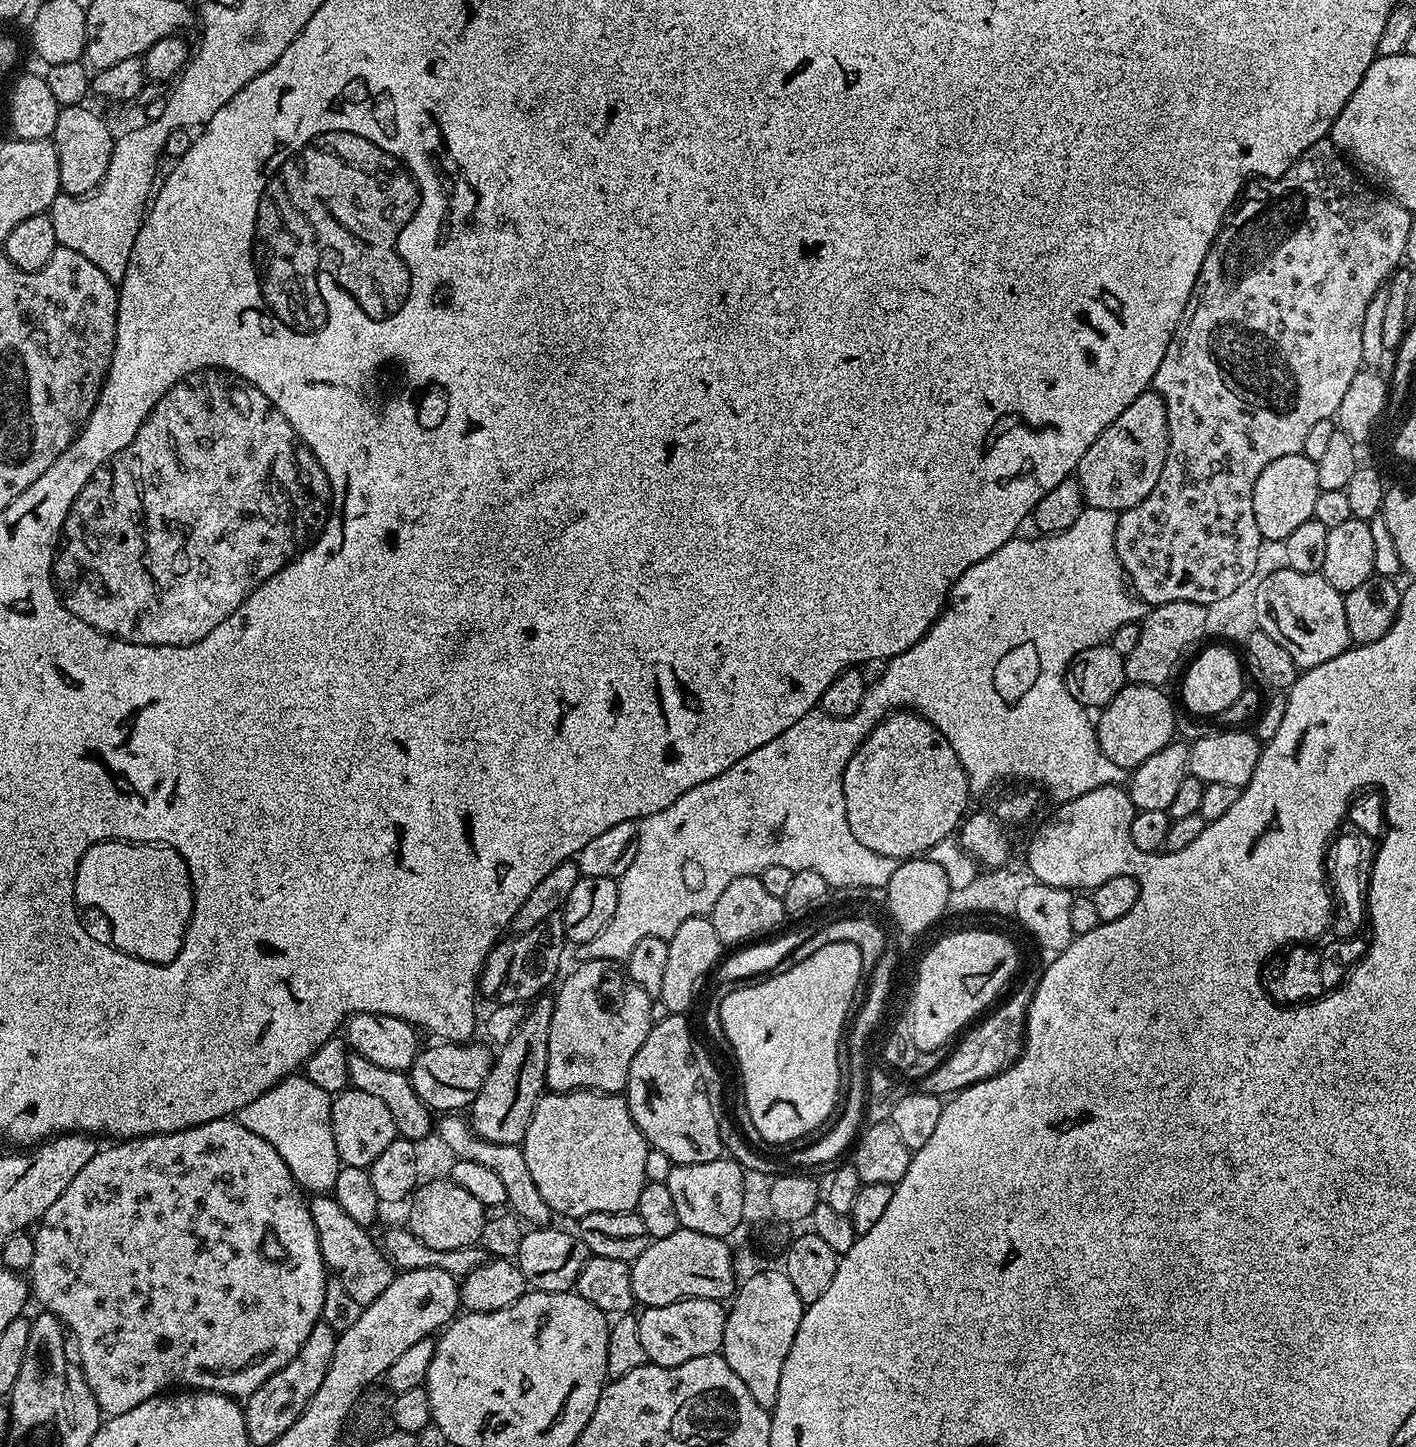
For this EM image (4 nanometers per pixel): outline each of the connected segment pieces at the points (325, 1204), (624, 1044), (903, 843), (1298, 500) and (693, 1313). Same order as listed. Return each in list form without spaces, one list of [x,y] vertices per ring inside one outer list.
[[[313,1195],[308,1205],[310,1218],[314,1222],[314,1230],[318,1236],[318,1246],[324,1259],[324,1267],[346,1288],[354,1301],[366,1306],[390,1286],[390,1282],[398,1275],[383,1247],[368,1237],[369,1229],[363,1224],[354,1222],[350,1214],[338,1206],[335,1195]]]
[[[584,960],[580,965],[569,974],[563,977],[559,985],[560,993],[554,996],[554,1018],[550,1018],[550,1058],[546,1062],[545,1085],[552,1092],[578,1092],[581,1090],[591,1090],[593,1092],[602,1092],[605,1094],[620,1094],[627,1089],[628,1075],[630,1074],[630,1062],[634,1062],[634,1054],[646,1042],[646,1034],[650,1034],[653,1022],[650,1020],[650,1006],[653,997],[642,990],[642,986],[634,986],[634,982],[629,978],[627,971],[619,963],[610,960]]]
[[[896,710],[893,711],[891,716],[885,716],[877,724],[873,732],[862,741],[856,753],[850,758],[850,762],[844,771],[844,797],[846,798],[846,818],[850,822],[850,830],[854,830],[854,838],[858,838],[858,842],[862,842],[862,846],[867,846],[868,849],[874,850],[878,854],[888,856],[892,862],[899,862],[909,858],[923,857],[936,843],[946,839],[947,836],[953,835],[959,829],[966,813],[969,811],[968,799],[970,799],[970,793],[968,779],[962,770],[962,762],[958,762],[958,754],[954,754],[950,742],[946,742],[946,738],[942,738],[940,731],[929,720],[923,720],[915,712]]]
[[[1303,452],[1286,454],[1286,458],[1270,462],[1270,466],[1258,474],[1258,482],[1254,482],[1252,491],[1254,522],[1258,522],[1261,537],[1265,541],[1283,542],[1297,526],[1302,526],[1302,522],[1312,519],[1319,493],[1316,461],[1306,458]]]
[[[690,1298],[670,1302],[670,1306],[644,1308],[638,1317],[639,1341],[647,1359],[658,1366],[682,1366],[690,1358],[714,1356],[721,1351],[728,1313],[721,1301]]]

